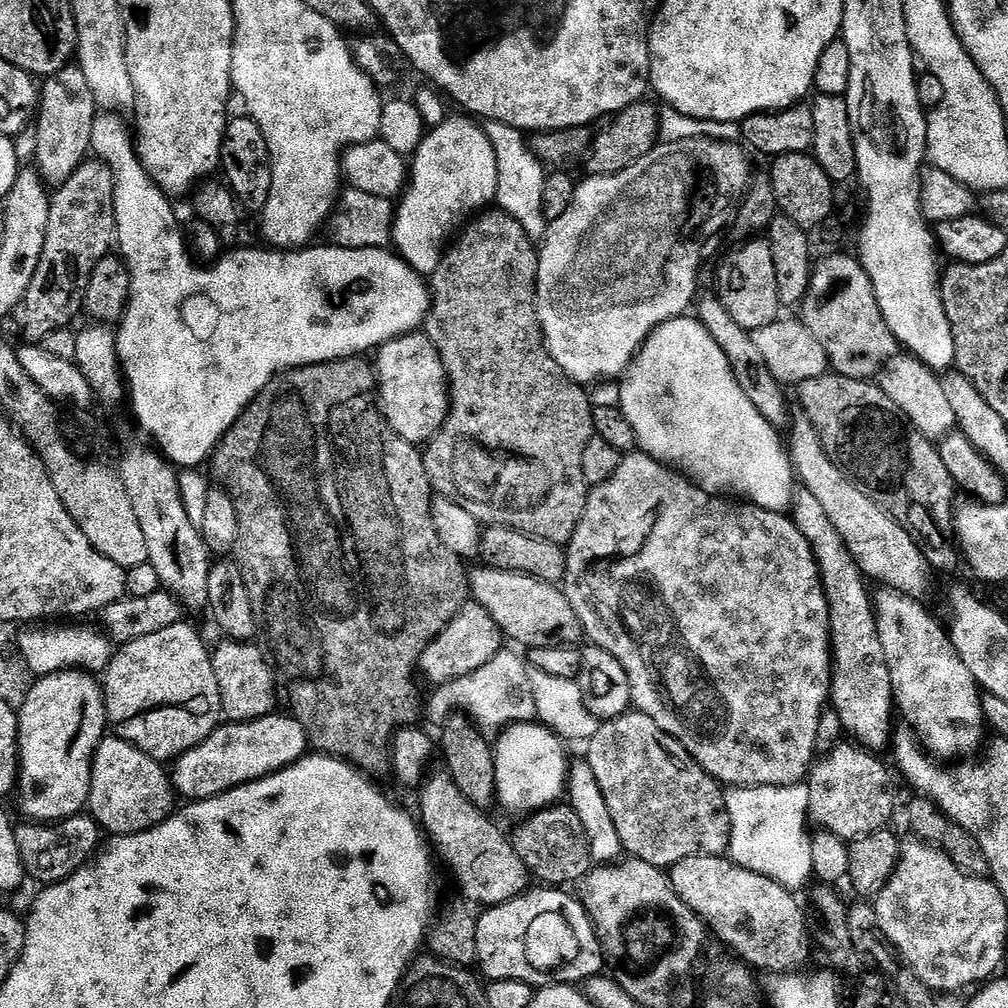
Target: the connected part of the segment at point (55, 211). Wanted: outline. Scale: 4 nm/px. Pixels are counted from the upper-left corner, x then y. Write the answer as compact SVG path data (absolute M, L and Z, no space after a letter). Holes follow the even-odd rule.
M88 158L49 197L43 252L24 304L28 308L26 314L31 318L28 326L30 331L44 332L50 324L58 327L70 294L71 282L87 279L95 266L115 249L113 188L110 168L101 160ZM49 314L52 318L50 324Z

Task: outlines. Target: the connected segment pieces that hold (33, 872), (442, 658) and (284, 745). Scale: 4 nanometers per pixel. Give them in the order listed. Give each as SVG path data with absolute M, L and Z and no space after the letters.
M79 814L61 819L55 822L25 822L16 828L16 845L18 846L18 854L22 858L22 866L25 873L29 877L32 876L36 880L41 880L41 885L58 884L68 879L68 877L79 872L81 868L87 865L88 861L93 859L94 853L97 851L96 832L98 833L98 825L91 815Z
M465 603L451 622L429 642L427 650L420 656L419 671L423 679L425 676L430 683L438 686L463 681L472 672L477 672L482 666L497 659L500 640L502 633L492 615L478 603Z
M271 714L241 724L222 724L190 753L192 792L196 800L221 796L243 784L266 778L304 759L310 745L308 735L291 714Z

